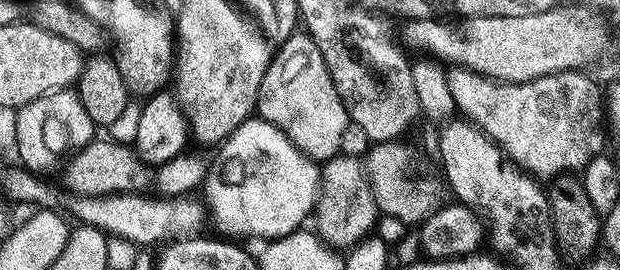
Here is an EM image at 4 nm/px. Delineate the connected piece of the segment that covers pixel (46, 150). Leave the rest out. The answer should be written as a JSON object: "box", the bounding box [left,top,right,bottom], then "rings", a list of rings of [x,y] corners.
{"box":[16,91,95,174],"rings":[[[76,91],[49,92],[45,96],[27,102],[16,109],[17,135],[16,159],[36,174],[53,174],[62,167],[63,161],[70,154],[86,148],[95,139],[95,126],[83,110],[83,102]]]}

